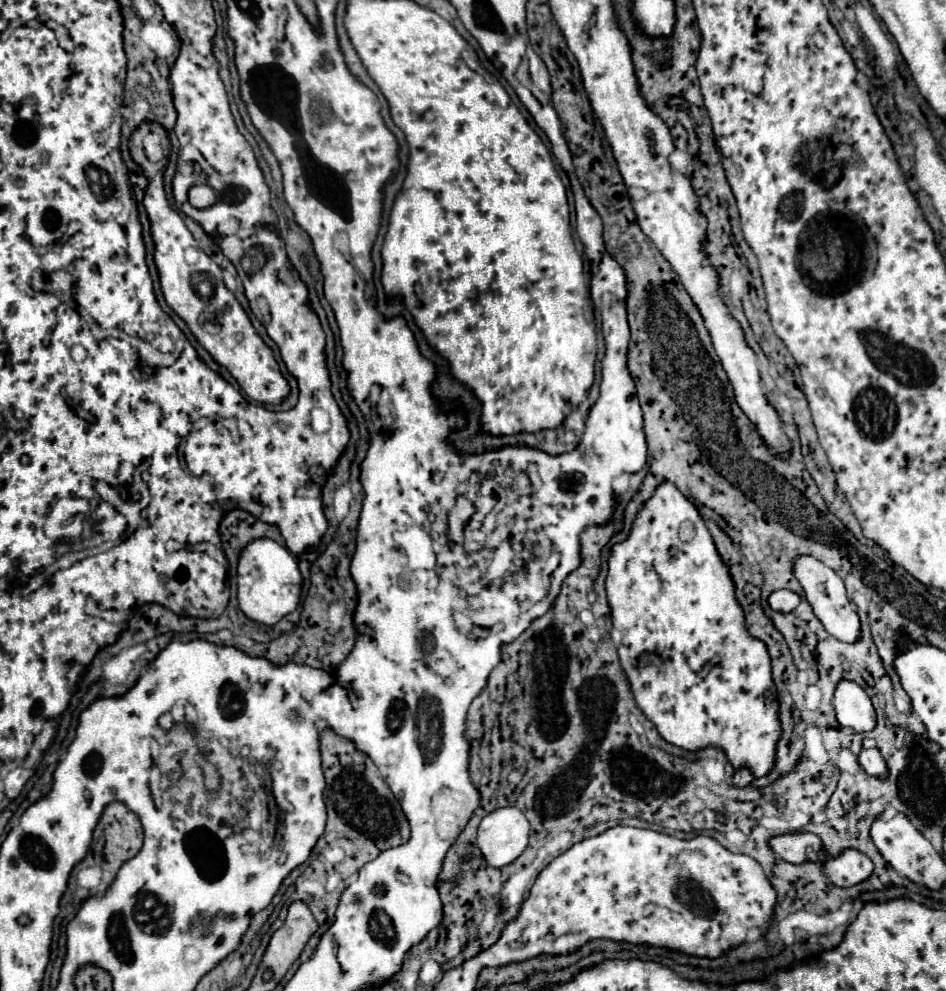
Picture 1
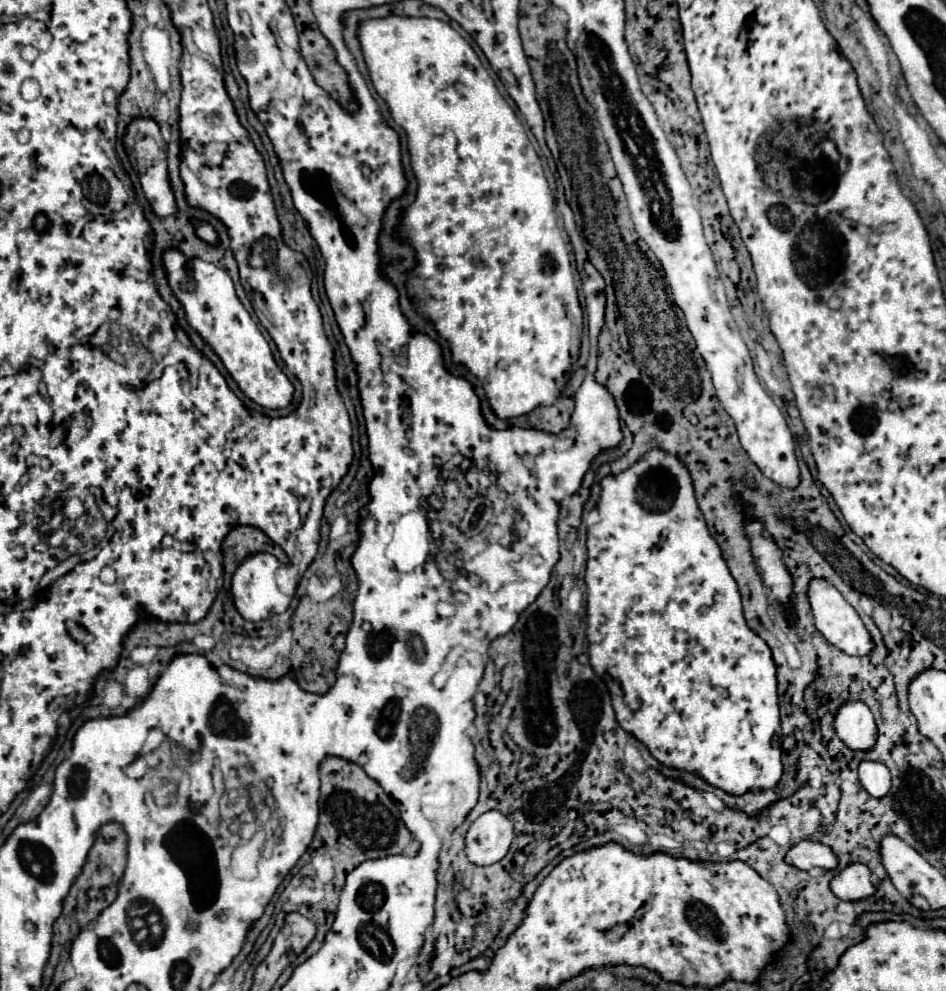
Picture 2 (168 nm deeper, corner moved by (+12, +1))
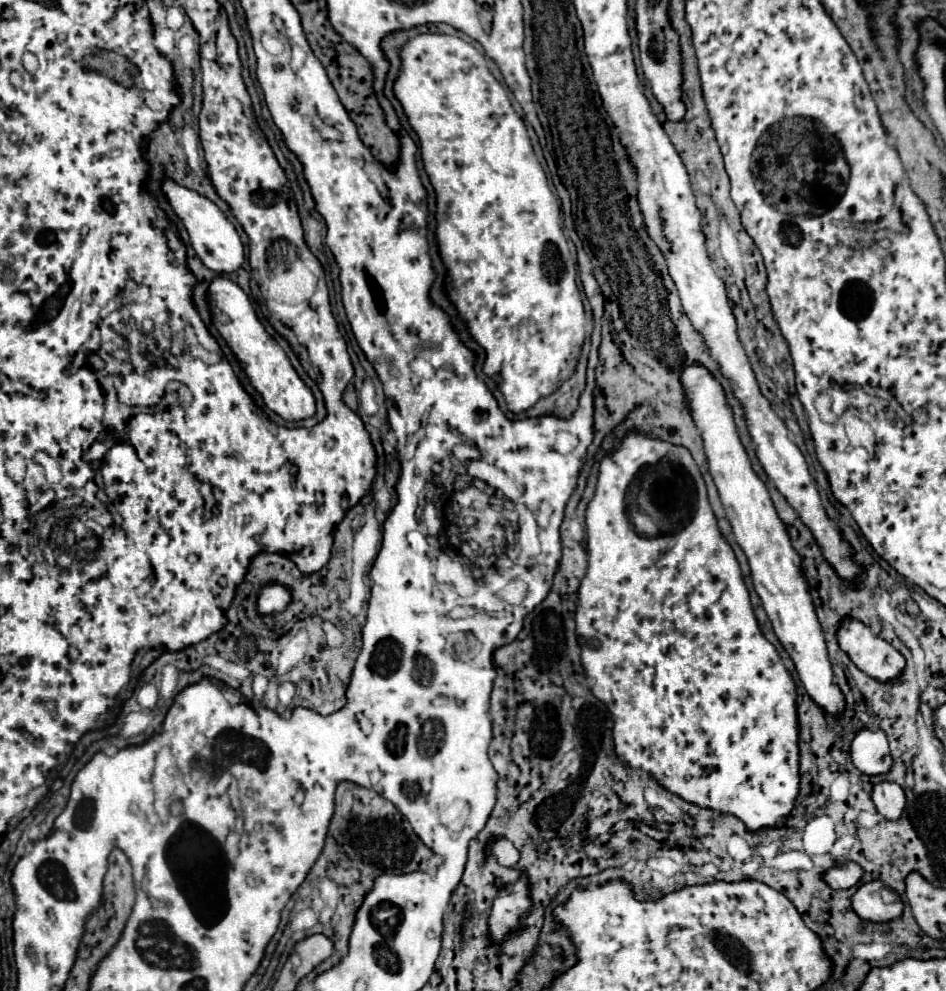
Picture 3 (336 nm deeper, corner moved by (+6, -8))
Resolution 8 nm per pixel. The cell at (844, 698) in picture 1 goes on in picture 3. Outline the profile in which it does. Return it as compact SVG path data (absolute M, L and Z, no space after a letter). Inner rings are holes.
M860 730L850 746L850 754L854 766L868 776L890 772L892 756L888 750L888 738L882 730Z

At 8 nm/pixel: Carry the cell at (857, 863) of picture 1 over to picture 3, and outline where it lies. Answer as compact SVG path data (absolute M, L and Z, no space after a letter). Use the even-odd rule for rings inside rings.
M868 882L852 896L852 906L868 922L890 922L902 916L904 904L884 882Z

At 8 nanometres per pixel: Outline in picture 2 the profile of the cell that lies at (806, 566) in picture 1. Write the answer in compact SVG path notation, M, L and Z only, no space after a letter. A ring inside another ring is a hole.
M812 579L808 585L808 599L812 605L812 615L814 615L814 625L816 629L840 651L848 653L848 655L866 655L872 651L872 641L870 635L864 627L864 623L860 621L858 613L854 611L854 607L850 603L846 603L846 599L840 595L840 591L824 579Z

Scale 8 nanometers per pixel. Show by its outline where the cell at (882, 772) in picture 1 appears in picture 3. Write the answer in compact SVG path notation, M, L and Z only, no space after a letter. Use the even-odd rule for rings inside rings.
M882 782L874 786L872 800L876 804L876 810L886 820L898 820L902 816L902 810L906 806L904 790L894 782Z

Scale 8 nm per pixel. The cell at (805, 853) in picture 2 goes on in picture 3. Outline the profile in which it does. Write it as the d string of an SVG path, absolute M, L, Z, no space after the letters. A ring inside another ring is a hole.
M846 862L844 866L834 866L830 868L826 874L824 874L824 880L828 882L830 888L834 890L846 890L846 888L852 888L860 882L864 870L854 864L854 862Z

